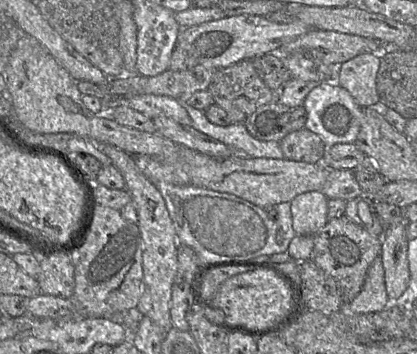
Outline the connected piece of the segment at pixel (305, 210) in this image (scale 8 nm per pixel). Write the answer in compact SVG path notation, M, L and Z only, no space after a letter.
M321 191L299 194L290 204L296 235L313 236L327 224L328 198Z

